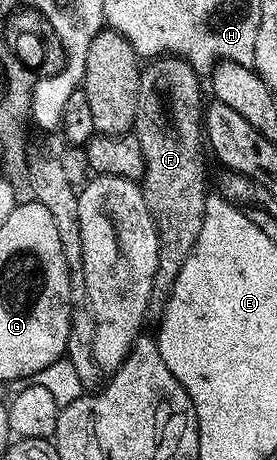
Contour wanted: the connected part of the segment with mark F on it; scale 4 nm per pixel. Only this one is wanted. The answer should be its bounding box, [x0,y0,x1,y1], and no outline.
[132,54,208,310]

